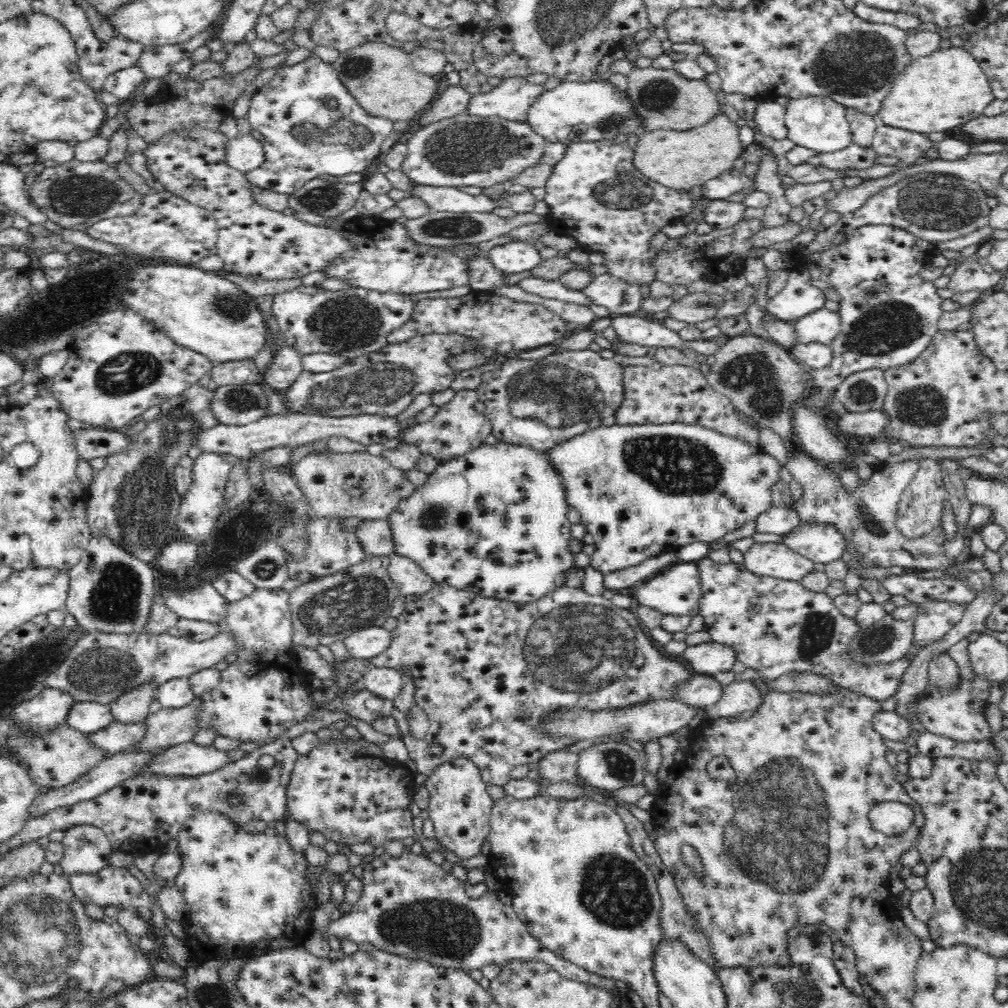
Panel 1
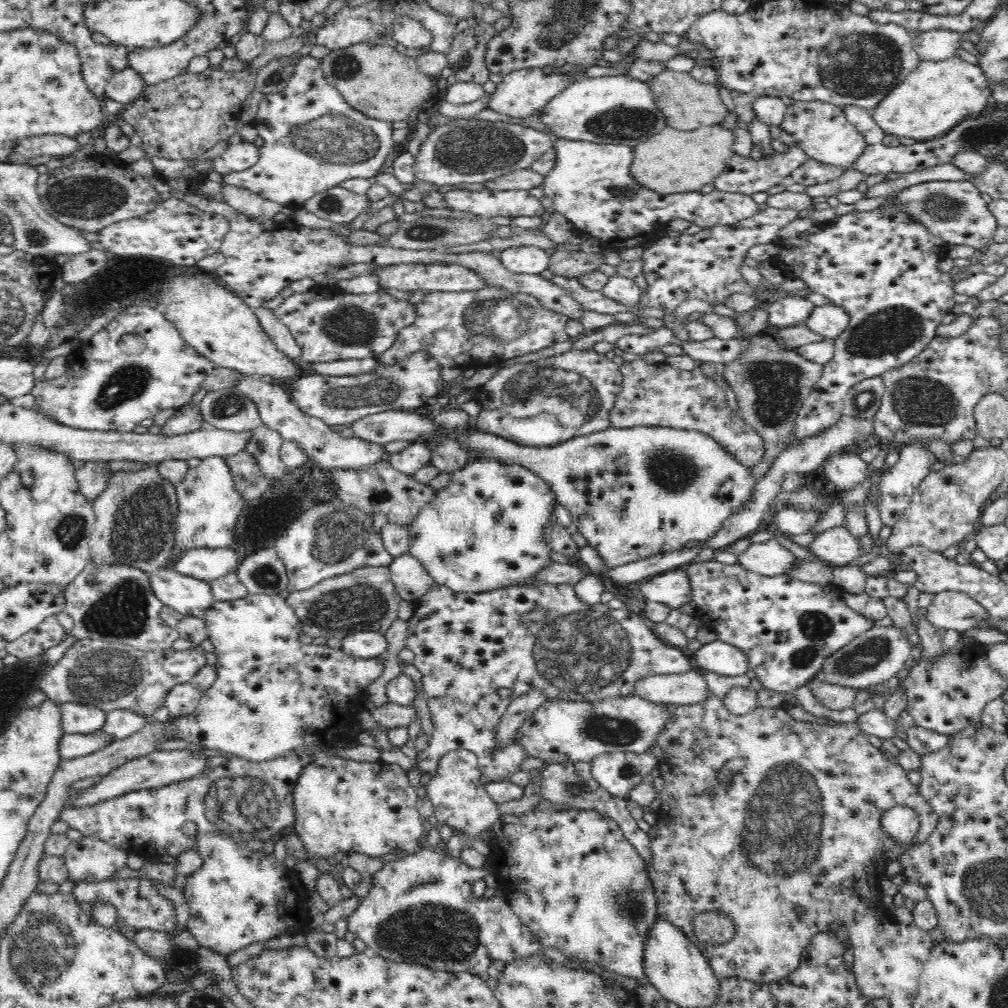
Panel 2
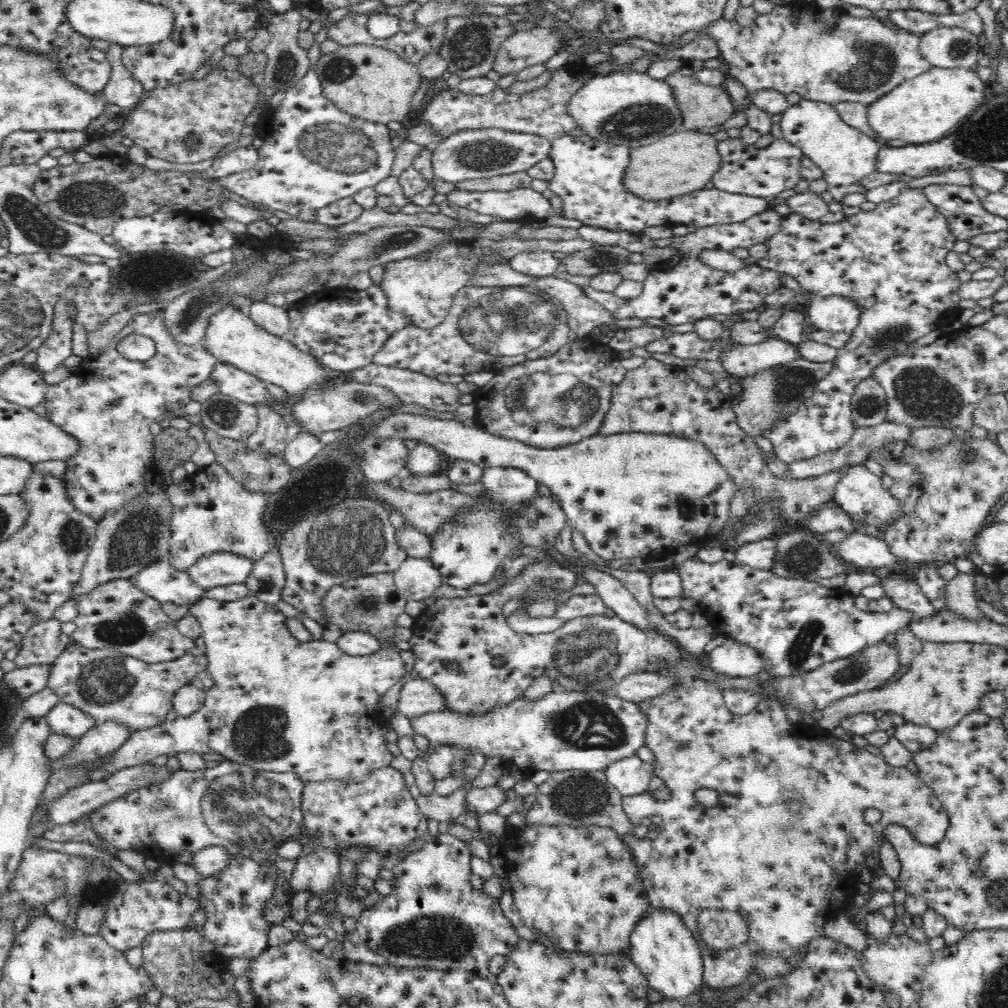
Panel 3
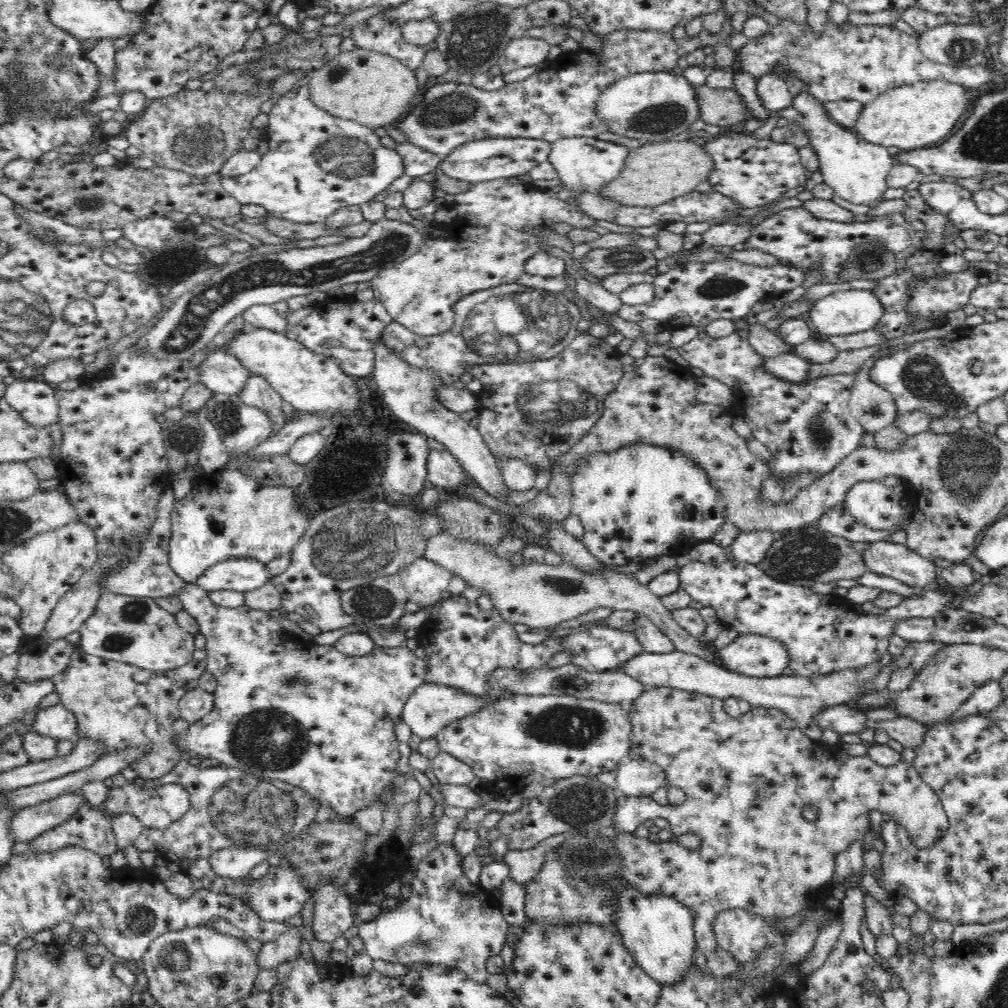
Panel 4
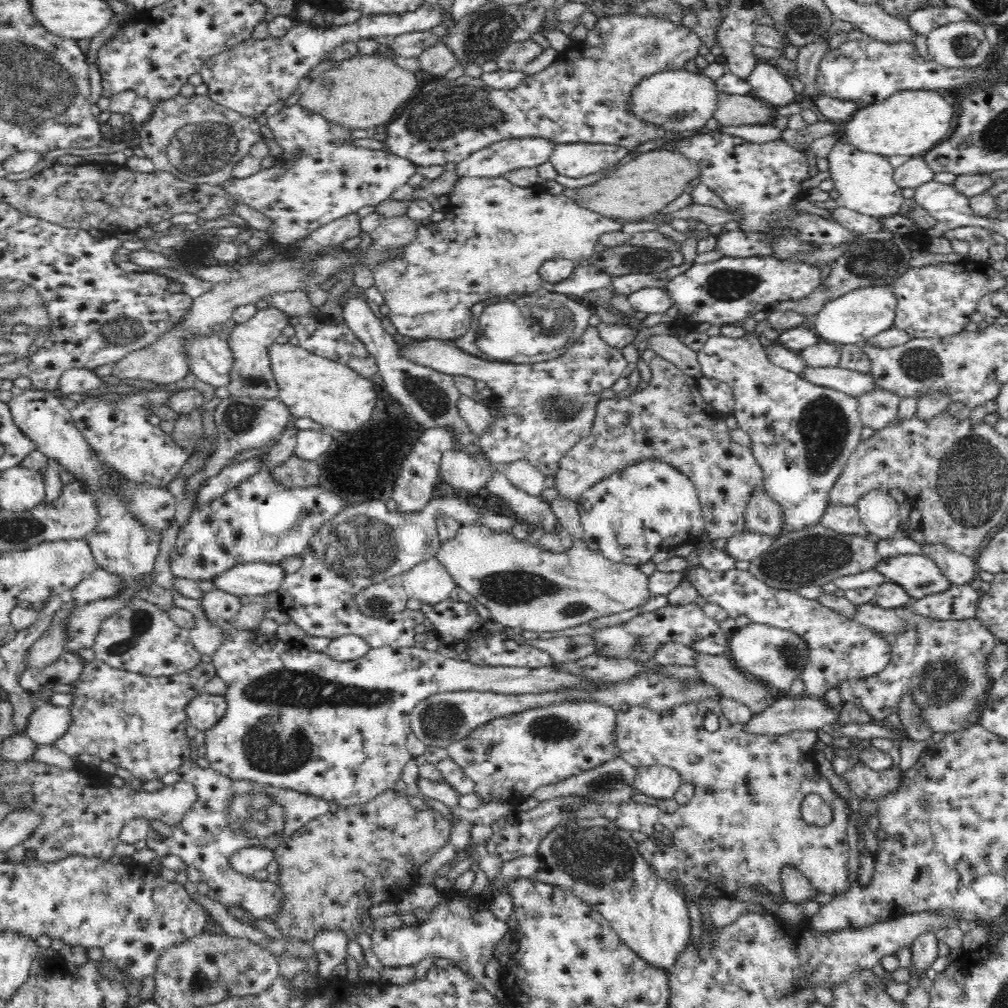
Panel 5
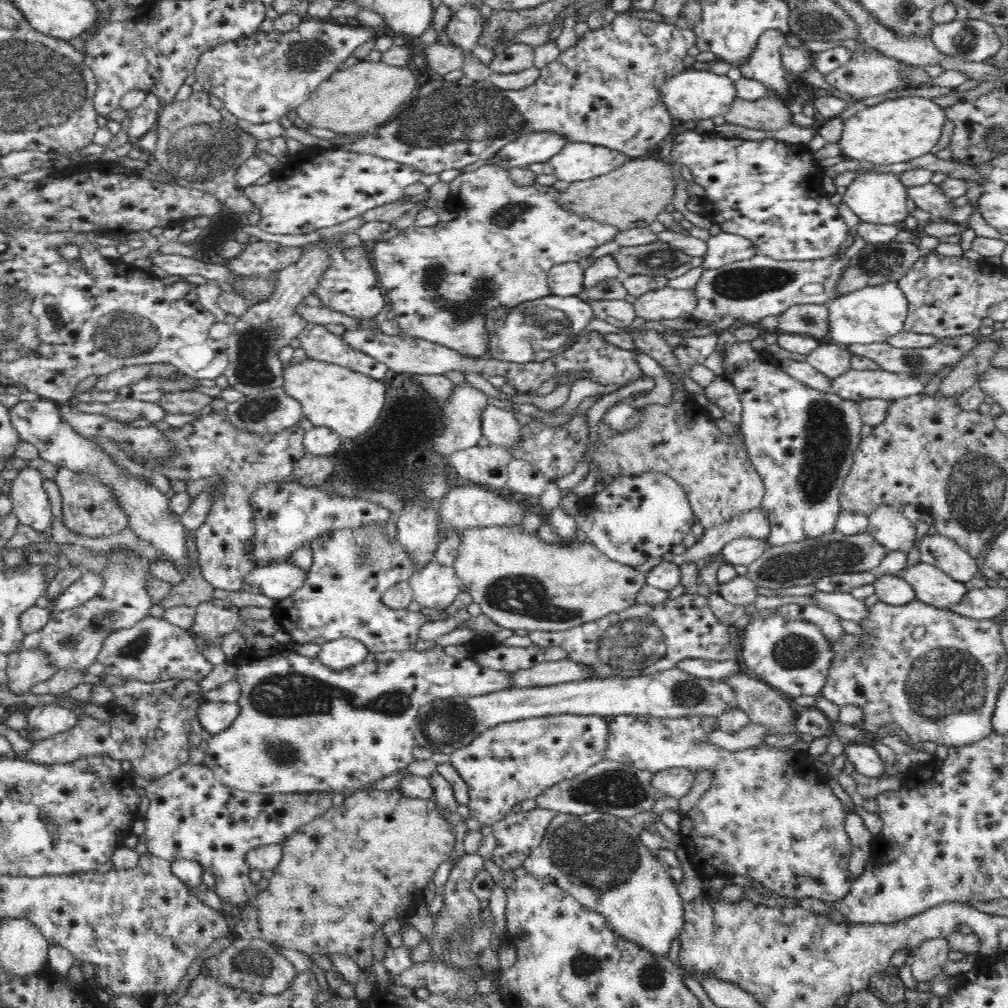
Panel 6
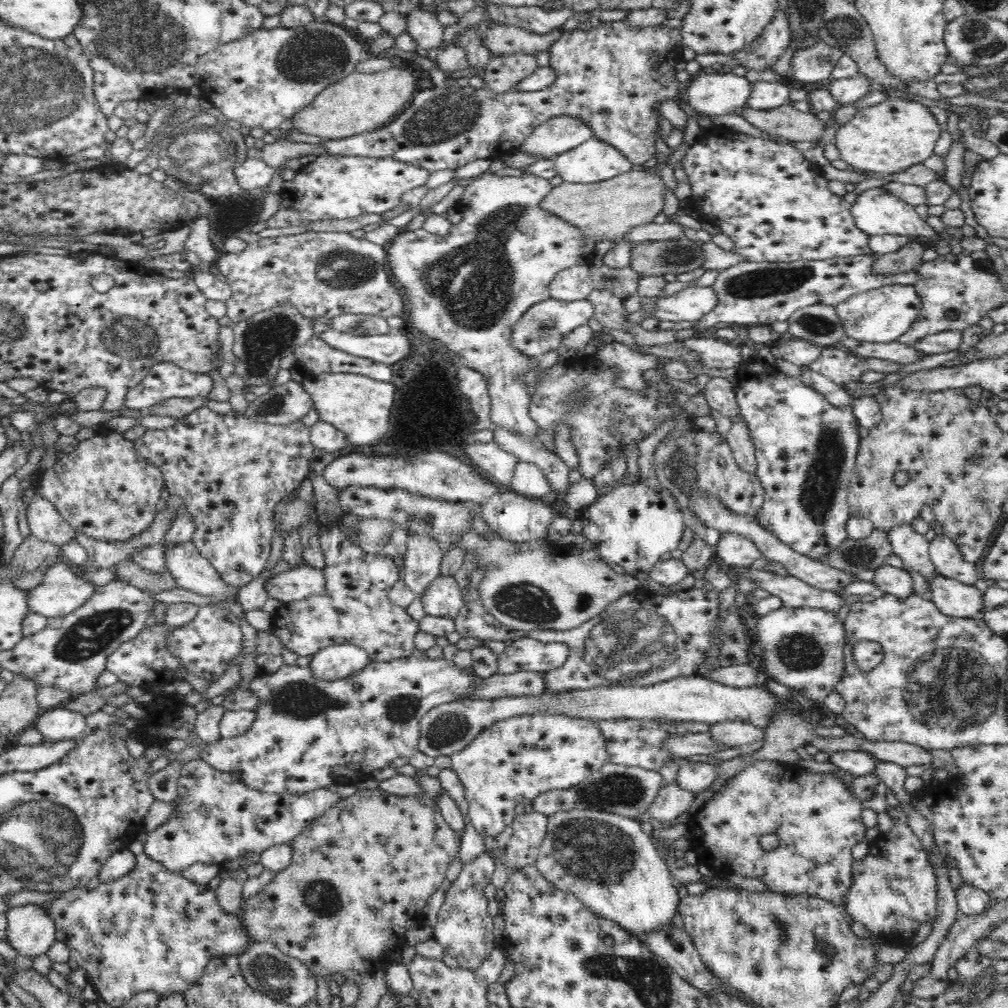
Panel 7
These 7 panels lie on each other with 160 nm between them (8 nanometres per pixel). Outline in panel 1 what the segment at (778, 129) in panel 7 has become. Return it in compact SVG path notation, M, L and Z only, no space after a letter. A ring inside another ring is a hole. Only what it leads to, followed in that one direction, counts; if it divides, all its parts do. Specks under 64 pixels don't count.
M635 67L627 76L628 85L624 97L631 109L641 118L643 132L658 129L690 130L702 126L721 112L716 99L717 93L710 89L705 79L690 80L672 68L666 70L654 67Z

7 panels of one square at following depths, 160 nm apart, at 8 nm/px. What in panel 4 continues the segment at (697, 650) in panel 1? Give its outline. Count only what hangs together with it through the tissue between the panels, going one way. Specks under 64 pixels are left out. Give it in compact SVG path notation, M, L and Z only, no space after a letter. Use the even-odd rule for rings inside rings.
M739 635L731 644L717 652L717 658L720 658L721 666L726 670L758 678L780 676L788 664L787 650L784 645L776 640L757 635Z

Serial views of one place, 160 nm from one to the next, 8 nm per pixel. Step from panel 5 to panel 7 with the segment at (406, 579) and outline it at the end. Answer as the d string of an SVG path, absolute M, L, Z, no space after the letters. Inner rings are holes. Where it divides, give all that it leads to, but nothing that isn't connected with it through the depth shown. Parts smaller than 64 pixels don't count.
M440 573L425 588L419 600L422 601L426 615L453 619L464 604L462 589L455 576Z

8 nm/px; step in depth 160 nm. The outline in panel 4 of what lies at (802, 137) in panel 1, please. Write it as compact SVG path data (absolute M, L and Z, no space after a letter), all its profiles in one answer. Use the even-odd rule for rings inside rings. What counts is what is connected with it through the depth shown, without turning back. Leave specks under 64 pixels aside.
M803 89L791 104L800 114L793 123L807 136L807 145L814 150L819 161L819 170L826 184L840 198L853 204L880 202L888 189L886 175L892 168L893 157L885 146L868 142L851 128L836 122L822 101L818 101Z

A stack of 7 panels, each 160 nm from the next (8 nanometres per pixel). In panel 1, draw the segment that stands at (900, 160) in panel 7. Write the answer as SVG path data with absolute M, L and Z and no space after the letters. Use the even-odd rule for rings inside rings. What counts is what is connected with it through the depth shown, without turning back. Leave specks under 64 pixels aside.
M951 45L950 48L939 48L932 54L912 58L891 86L877 118L888 126L926 134L952 134L956 126L982 116L983 110L994 99L995 94L980 63L968 50Z

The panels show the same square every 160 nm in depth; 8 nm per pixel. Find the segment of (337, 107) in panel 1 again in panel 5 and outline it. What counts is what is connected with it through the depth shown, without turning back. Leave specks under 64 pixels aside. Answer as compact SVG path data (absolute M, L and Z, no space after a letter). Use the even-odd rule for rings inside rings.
M300 103L282 108L279 113L269 116L267 122L269 128L272 130L272 134L274 134L275 140L282 146L282 152L280 152L280 155L276 158L276 162L274 162L270 168L261 167L256 174L251 174L246 178L229 178L223 185L235 201L241 202L248 206L252 211L258 211L274 221L277 230L270 232L268 235L264 235L264 238L268 242L279 242L282 244L298 242L298 240L302 240L302 238L306 238L310 235L313 230L325 226L334 219L346 216L346 214L350 214L351 212L357 212L363 206L376 206L379 202L386 200L399 186L406 184L408 179L416 172L415 164L408 158L400 158L388 150L370 150L370 148L354 146L354 134L352 134L353 128L351 126L330 122L328 119L325 119L324 116L320 115L320 113L310 110L300 105Z

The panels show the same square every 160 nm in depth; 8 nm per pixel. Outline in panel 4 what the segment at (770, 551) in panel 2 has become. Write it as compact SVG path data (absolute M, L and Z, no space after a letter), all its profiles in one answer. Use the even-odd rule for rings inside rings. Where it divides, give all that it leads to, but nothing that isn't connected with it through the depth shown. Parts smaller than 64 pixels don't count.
M766 530L741 532L733 540L729 551L732 552L734 560L756 565L764 560L776 537L777 535Z

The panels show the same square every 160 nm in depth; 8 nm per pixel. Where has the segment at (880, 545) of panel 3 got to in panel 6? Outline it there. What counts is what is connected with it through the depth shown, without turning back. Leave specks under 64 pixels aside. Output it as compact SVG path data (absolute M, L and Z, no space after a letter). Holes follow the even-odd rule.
M922 561L905 566L896 574L912 586L916 599L941 609L957 603L970 588L937 566Z

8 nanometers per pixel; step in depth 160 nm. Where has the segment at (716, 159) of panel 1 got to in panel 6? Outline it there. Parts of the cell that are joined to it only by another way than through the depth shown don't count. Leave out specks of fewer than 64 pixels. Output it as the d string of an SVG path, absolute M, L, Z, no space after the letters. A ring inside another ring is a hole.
M632 159L602 176L570 183L566 190L559 192L556 202L564 209L614 225L620 231L646 228L672 202L680 180L678 166L660 159Z

